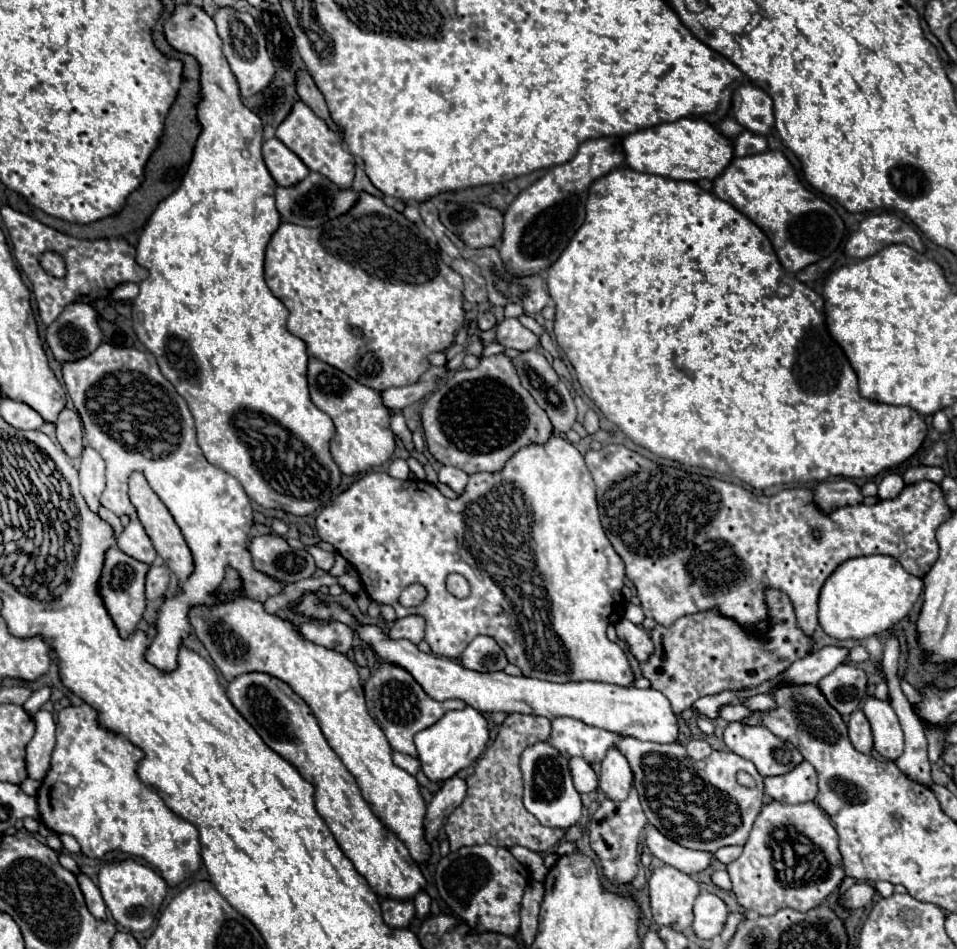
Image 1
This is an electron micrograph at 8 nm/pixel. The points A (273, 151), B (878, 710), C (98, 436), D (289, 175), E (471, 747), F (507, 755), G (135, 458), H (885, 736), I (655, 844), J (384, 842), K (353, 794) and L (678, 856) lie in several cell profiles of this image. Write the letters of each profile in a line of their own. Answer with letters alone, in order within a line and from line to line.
A D
B H
C G
E
F
I L
J K

